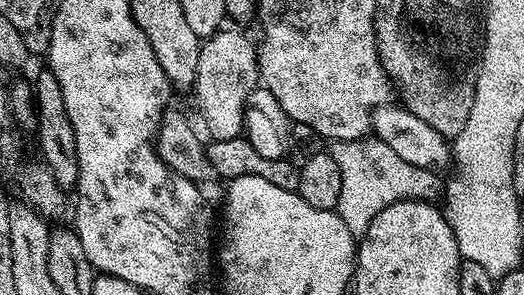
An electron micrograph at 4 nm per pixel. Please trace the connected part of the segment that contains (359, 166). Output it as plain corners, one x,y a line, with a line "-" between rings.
366,136
350,142
333,142
331,153
335,164
339,164
339,176
343,176
343,192
339,192
339,204
335,213
343,220
343,224
347,224
347,232
351,232
355,240
363,237
367,228
371,228
371,220
375,220
375,216
379,216
379,212
383,212
383,208
391,204
406,200
436,203
442,197
443,190
441,186
437,187
436,173
407,163
377,137

